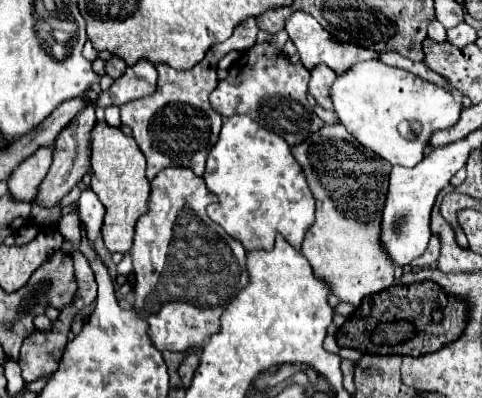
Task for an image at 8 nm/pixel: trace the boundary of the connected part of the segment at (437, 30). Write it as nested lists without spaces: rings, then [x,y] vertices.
[[[430,22],[428,24],[428,36],[436,42],[446,42],[446,28],[440,24],[440,22]]]

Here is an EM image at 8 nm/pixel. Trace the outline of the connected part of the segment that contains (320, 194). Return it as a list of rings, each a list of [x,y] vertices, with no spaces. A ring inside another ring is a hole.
[[[342,124],[320,128],[314,138],[294,146],[292,154],[304,168],[316,200],[316,222],[302,242],[302,254],[310,262],[316,278],[324,280],[334,296],[358,306],[364,296],[394,284],[394,262],[380,244],[380,212],[392,166],[374,152],[364,150]]]

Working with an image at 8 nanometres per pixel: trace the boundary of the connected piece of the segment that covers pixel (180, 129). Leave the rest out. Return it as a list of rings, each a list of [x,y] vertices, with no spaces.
[[[248,18],[244,20],[244,24],[240,24],[240,28],[236,28],[236,32],[226,42],[222,42],[222,52],[218,52],[216,48],[210,50],[208,56],[204,56],[204,60],[196,64],[194,68],[174,70],[168,64],[158,64],[156,92],[136,102],[128,102],[120,106],[122,124],[130,126],[136,144],[146,156],[148,180],[152,180],[162,168],[168,168],[168,166],[186,166],[198,176],[202,176],[204,160],[210,148],[216,144],[218,132],[222,126],[222,116],[218,116],[208,102],[208,94],[218,84],[216,66],[220,62],[220,56],[224,58],[232,50],[252,48],[256,44],[256,34],[258,34],[258,22],[256,18]]]

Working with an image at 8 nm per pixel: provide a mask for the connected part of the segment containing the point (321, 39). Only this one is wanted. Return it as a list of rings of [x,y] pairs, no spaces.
[[[294,12],[288,20],[286,20],[286,26],[284,30],[288,32],[290,40],[294,42],[298,54],[300,54],[300,60],[302,64],[310,70],[318,64],[326,64],[330,66],[336,74],[342,74],[344,70],[348,70],[352,64],[356,62],[362,62],[362,60],[372,60],[376,58],[376,52],[368,50],[368,48],[362,48],[362,46],[356,46],[356,44],[346,44],[346,42],[340,42],[336,40],[330,32],[324,32],[324,28],[320,28],[318,20],[314,20],[312,16],[308,16],[308,12]]]

